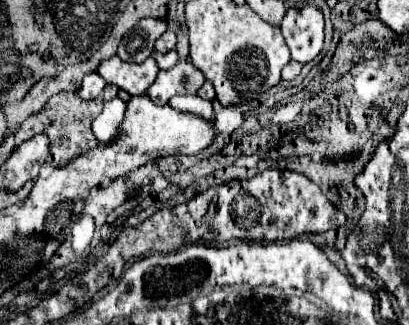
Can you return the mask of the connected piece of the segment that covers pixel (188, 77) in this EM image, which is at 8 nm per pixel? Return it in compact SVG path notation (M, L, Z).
M180 60L172 70L162 70L152 88L148 88L148 96L156 106L168 104L172 96L194 96L204 84L204 76L198 68L188 60Z

